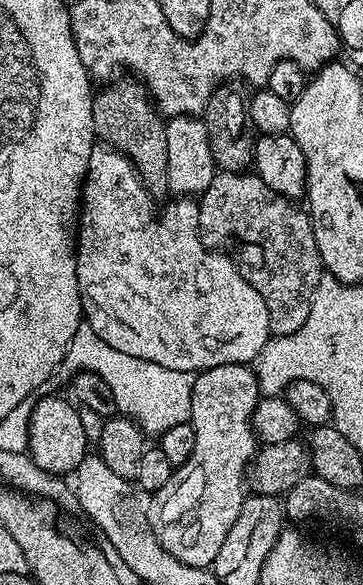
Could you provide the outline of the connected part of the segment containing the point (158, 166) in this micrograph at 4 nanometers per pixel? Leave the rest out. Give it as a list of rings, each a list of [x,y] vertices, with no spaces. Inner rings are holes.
[[[135,77],[113,78],[92,97],[92,120],[94,135],[101,144],[113,151],[121,151],[140,174],[148,194],[153,197],[167,196],[168,189],[168,150],[166,149],[166,119],[156,110],[155,102],[148,94],[147,87]]]

